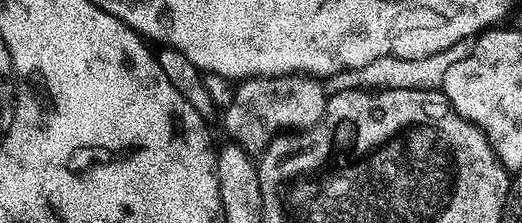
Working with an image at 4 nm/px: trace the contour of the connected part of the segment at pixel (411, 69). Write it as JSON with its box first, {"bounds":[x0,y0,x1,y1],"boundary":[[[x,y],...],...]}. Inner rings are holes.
{"bounds":[324,38,477,96],"boundary":[[[476,38],[460,39],[439,53],[431,53],[431,57],[404,59],[403,57],[379,57],[379,61],[371,61],[371,65],[363,65],[359,69],[344,71],[338,75],[330,75],[324,80],[326,96],[344,91],[390,91],[391,89],[419,89],[420,91],[436,91],[441,86],[443,77],[451,70],[455,61],[463,61],[463,57],[471,57],[477,44]]]}

